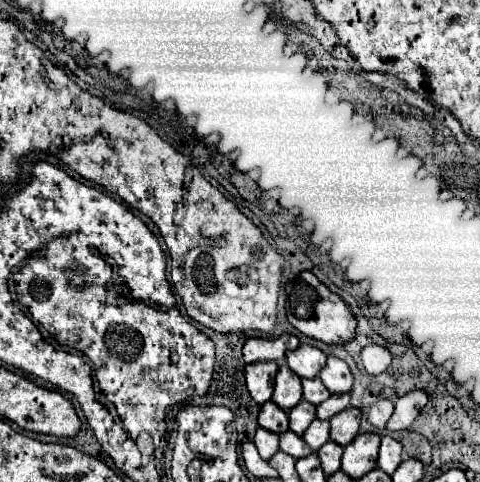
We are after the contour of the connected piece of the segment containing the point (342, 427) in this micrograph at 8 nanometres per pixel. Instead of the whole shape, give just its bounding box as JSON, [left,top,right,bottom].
[331,408,361,446]

